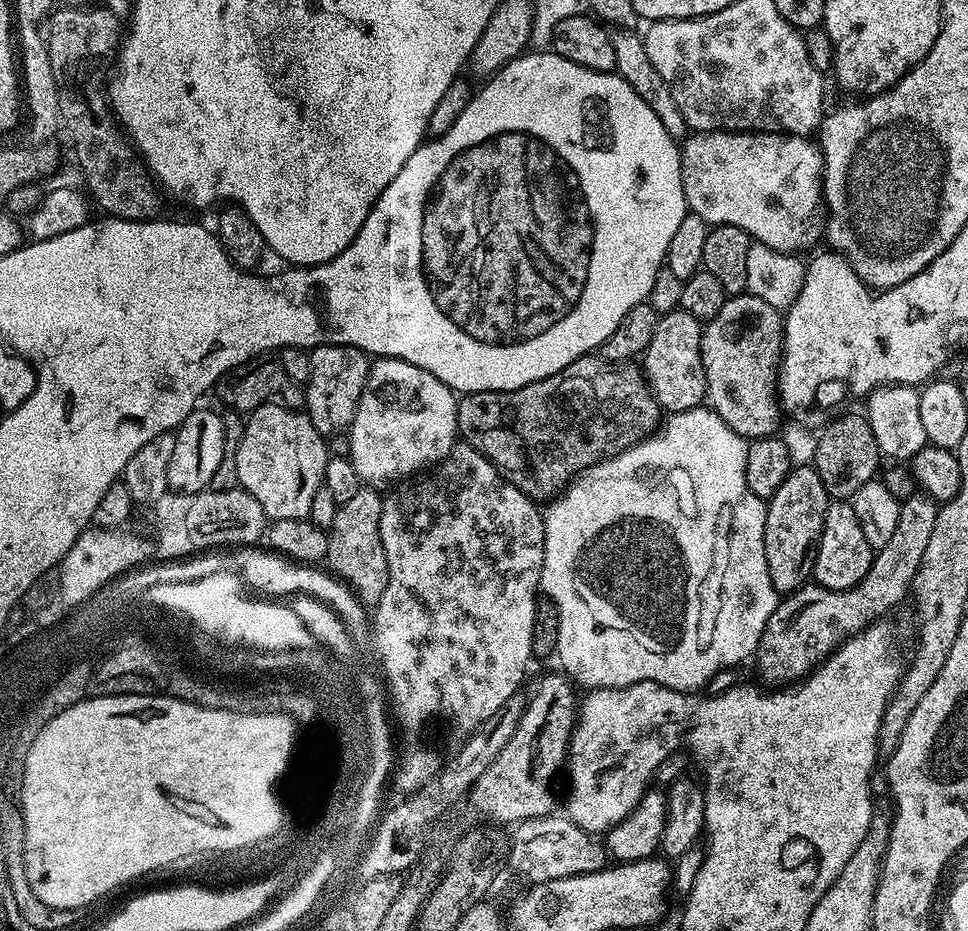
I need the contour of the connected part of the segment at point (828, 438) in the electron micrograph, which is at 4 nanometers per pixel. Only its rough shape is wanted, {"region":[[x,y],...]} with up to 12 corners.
{"region":[[867,415],[840,416],[811,463],[832,500],[851,501],[882,464]]}

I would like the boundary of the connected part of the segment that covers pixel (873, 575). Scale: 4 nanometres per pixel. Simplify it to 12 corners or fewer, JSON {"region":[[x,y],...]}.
{"region":[[902,501],[866,578],[809,582],[766,622],[754,665],[803,680],[849,636],[906,600],[937,501]]}

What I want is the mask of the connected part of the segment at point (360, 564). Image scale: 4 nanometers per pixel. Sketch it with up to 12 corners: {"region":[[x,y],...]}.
{"region":[[362,486],[327,529],[327,571],[365,606],[388,581],[384,496]]}

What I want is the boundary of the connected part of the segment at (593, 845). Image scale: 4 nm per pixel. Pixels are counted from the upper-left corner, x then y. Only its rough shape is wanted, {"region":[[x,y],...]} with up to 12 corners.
{"region":[[565,815],[524,820],[508,863],[529,883],[600,872],[605,847]]}

